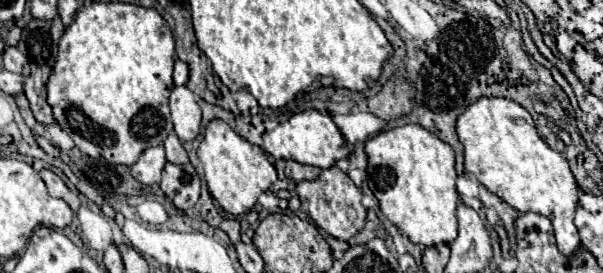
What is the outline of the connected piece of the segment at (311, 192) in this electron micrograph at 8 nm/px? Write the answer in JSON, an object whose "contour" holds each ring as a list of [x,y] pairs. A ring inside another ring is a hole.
{"contour":[[[332,166],[328,170],[320,170],[320,176],[312,182],[308,182],[308,180],[298,182],[296,194],[302,202],[302,210],[308,212],[308,216],[316,222],[316,226],[338,240],[350,240],[366,224],[366,208],[360,202],[362,192],[354,186],[350,176],[336,166]]]}

